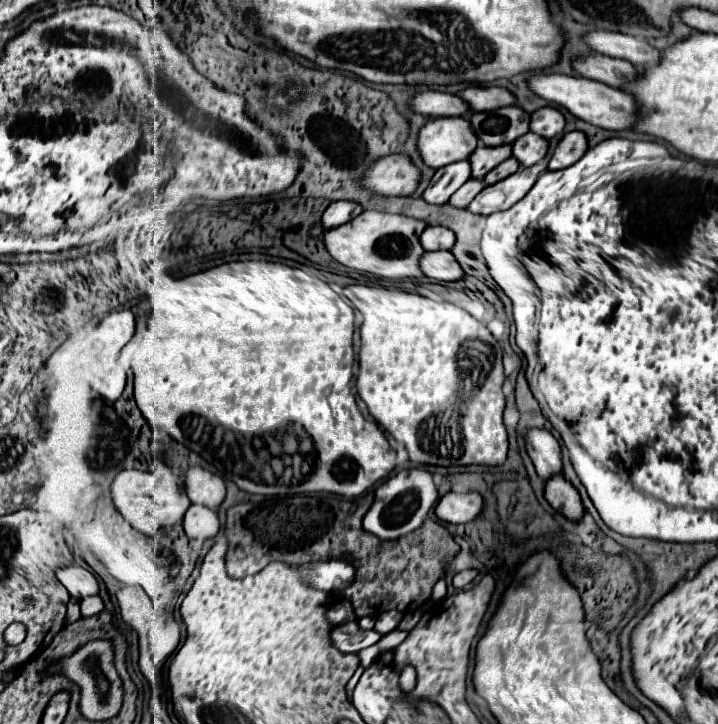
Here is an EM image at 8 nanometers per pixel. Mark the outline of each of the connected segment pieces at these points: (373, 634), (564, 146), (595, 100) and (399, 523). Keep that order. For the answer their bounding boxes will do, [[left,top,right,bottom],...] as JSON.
[[331,623,381,653],[547,131,587,171],[527,73,637,131],[363,467,439,539]]

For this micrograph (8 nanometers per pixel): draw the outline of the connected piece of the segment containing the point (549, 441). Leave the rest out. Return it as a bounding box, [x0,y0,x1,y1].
[525,427,561,479]

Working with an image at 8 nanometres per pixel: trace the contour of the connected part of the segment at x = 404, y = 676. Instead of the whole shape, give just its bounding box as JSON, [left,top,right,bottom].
[400,665,416,694]

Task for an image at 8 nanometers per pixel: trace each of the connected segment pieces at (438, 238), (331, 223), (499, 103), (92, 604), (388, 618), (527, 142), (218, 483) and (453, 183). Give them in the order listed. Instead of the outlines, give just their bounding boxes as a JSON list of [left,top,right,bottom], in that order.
[[419,227,455,251],[323,201,363,229],[457,87,515,111],[81,597,103,617],[377,611,403,633],[513,133,549,167],[185,467,225,509],[423,161,471,203]]

